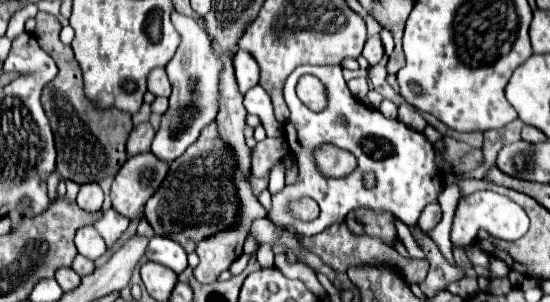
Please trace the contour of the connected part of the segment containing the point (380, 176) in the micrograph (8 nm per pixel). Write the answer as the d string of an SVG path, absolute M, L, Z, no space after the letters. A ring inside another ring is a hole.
M299 66L295 68L285 82L283 98L291 110L289 126L295 126L297 130L297 142L293 144L291 140L289 144L291 144L293 154L299 160L299 182L293 186L285 186L279 194L273 196L273 210L269 212L269 220L275 226L285 228L293 224L297 232L313 236L313 234L323 232L331 224L341 224L345 216L355 208L387 210L395 214L401 222L405 222L407 226L415 226L421 210L427 204L437 202L439 194L443 192L443 176L435 164L435 150L429 138L423 132L417 132L399 120L387 120L377 110L367 108L359 98L355 98L349 92L347 82L343 80L343 74L341 74L341 66ZM303 74L317 76L325 86L327 106L321 112L311 112L295 96L297 80ZM339 116L347 118L347 126L339 124ZM323 144L335 144L337 148L351 152L357 158L359 168L345 178L325 178L319 172L315 158L313 158L313 152ZM365 172L375 174L373 188L363 186ZM303 196L313 198L321 208L319 216L311 222L299 220L287 210L289 202L301 200Z

